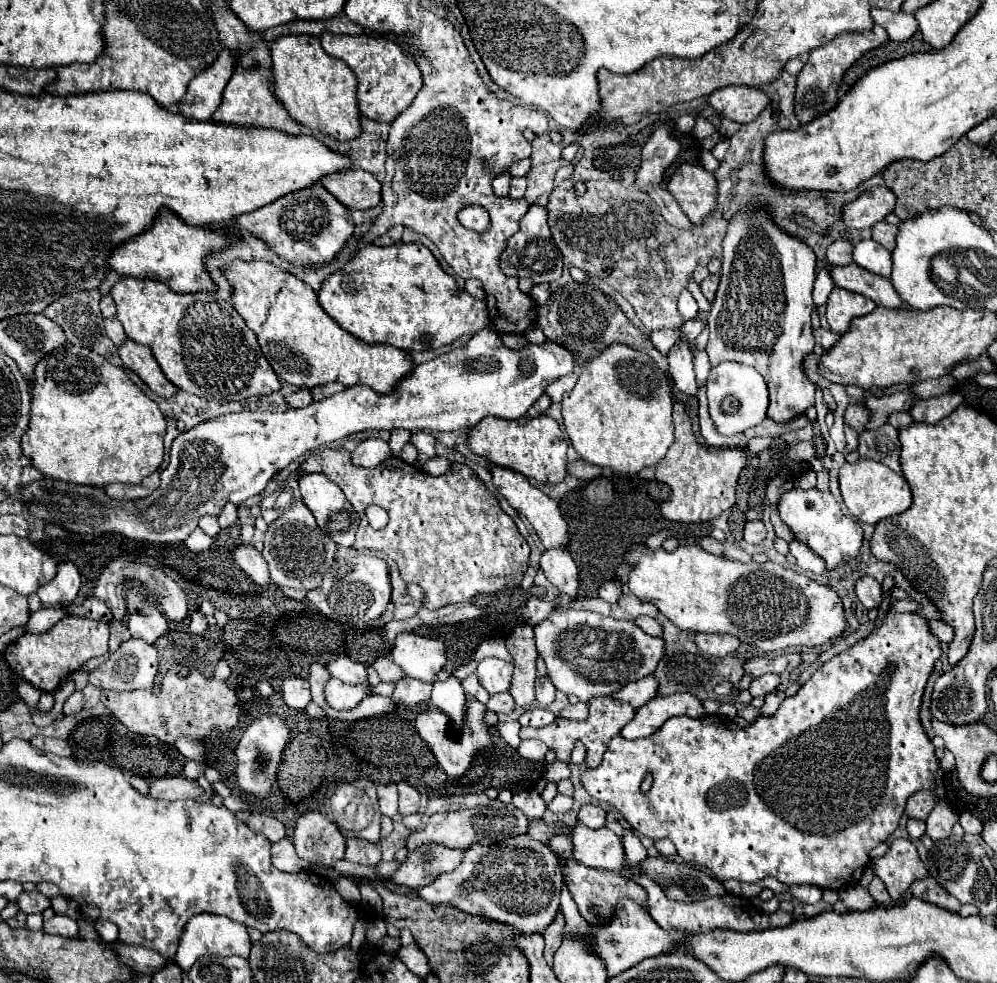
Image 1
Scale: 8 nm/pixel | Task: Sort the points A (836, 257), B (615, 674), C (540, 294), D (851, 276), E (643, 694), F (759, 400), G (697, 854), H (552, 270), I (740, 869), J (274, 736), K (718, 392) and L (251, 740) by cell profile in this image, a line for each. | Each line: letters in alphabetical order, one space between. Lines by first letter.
A
B
C
D
E
F K
G I
H
J L

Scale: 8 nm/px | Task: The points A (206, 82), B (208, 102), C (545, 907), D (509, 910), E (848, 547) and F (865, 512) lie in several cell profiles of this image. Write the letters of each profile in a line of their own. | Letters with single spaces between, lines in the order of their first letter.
A B
C D
E
F

